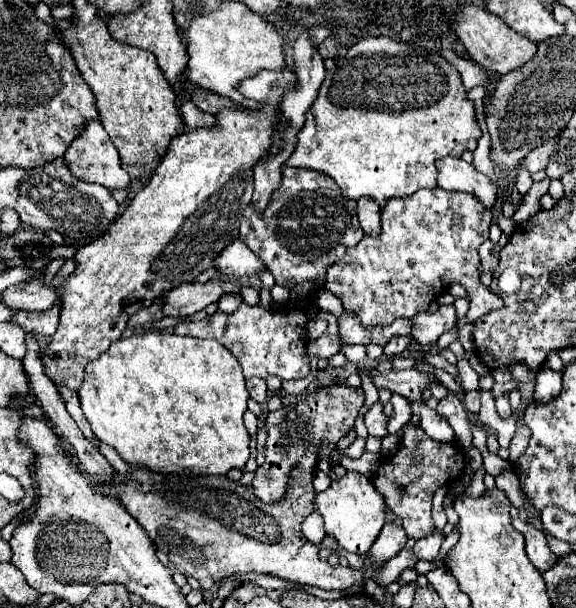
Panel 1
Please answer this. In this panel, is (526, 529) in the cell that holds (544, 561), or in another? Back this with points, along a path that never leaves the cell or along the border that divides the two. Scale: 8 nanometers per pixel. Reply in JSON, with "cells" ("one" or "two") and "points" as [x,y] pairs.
{"cells":"one","points":[[540,550]]}

